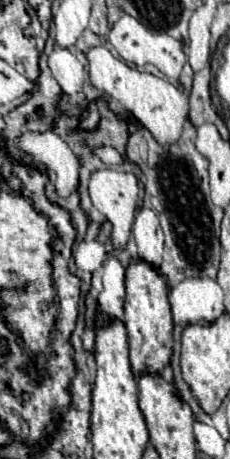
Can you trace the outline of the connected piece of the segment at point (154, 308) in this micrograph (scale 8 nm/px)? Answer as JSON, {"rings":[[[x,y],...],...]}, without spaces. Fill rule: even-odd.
{"rings":[[[132,262],[126,270],[126,304],[124,304],[124,326],[128,330],[130,344],[130,366],[134,376],[142,372],[162,372],[170,364],[172,356],[172,314],[168,302],[166,278],[150,268],[146,262]]]}

